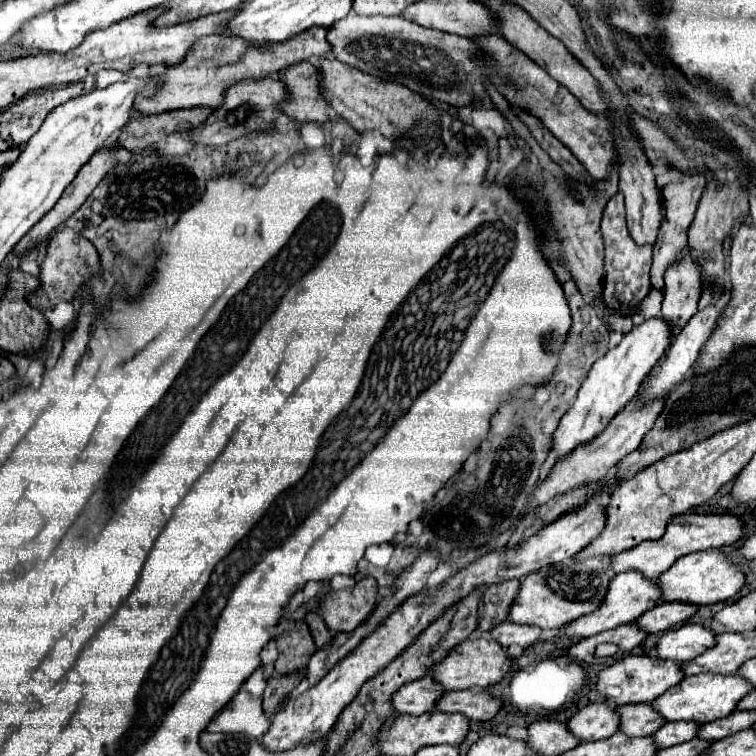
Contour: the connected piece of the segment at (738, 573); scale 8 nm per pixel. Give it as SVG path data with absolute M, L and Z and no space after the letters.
M718 550L694 552L678 558L664 574L658 576L656 584L662 592L660 596L662 602L686 602L686 604L702 606L702 604L714 604L732 598L744 586L744 572L740 566L732 564Z

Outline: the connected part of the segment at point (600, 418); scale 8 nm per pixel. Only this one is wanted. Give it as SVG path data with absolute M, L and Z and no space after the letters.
M648 318L646 322L634 326L628 334L624 334L622 342L616 348L610 348L602 358L594 362L586 380L582 382L582 388L578 390L572 408L564 414L558 430L554 432L552 450L556 450L558 458L566 456L580 444L590 442L596 434L606 428L606 424L618 414L618 410L622 410L622 406L626 406L626 402L636 396L642 378L652 370L666 346L670 346L666 322L662 322L662 318Z

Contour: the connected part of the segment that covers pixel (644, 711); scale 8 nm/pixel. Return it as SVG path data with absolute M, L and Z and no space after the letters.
M628 704L628 706L616 706L616 712L620 716L618 732L626 736L646 736L658 730L658 726L664 724L660 714L656 714L650 704Z

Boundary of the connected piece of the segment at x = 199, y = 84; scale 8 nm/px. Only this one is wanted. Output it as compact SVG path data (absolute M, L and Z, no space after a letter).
M312 26L310 30L304 30L294 38L286 38L286 42L272 42L266 46L254 46L252 42L228 34L200 38L182 64L172 66L162 76L158 76L162 88L152 98L136 98L134 110L144 110L146 114L160 114L176 108L194 106L218 108L222 104L222 94L226 94L226 90L234 86L234 82L242 82L242 78L268 78L270 74L278 74L290 64L298 64L300 60L308 60L312 56L320 58L332 52L330 42L326 40L328 30L330 28Z

